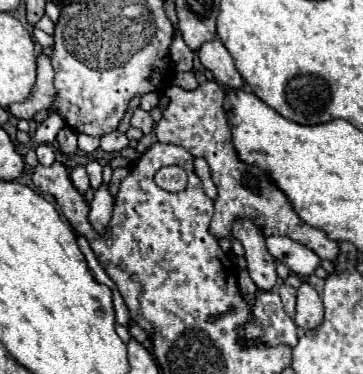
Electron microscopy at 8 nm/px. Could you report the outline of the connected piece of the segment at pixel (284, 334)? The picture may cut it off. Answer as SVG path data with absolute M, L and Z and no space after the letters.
M258 291L252 315L252 321L240 331L240 337L262 339L266 345L294 347L298 343L298 327L286 315L278 293Z

